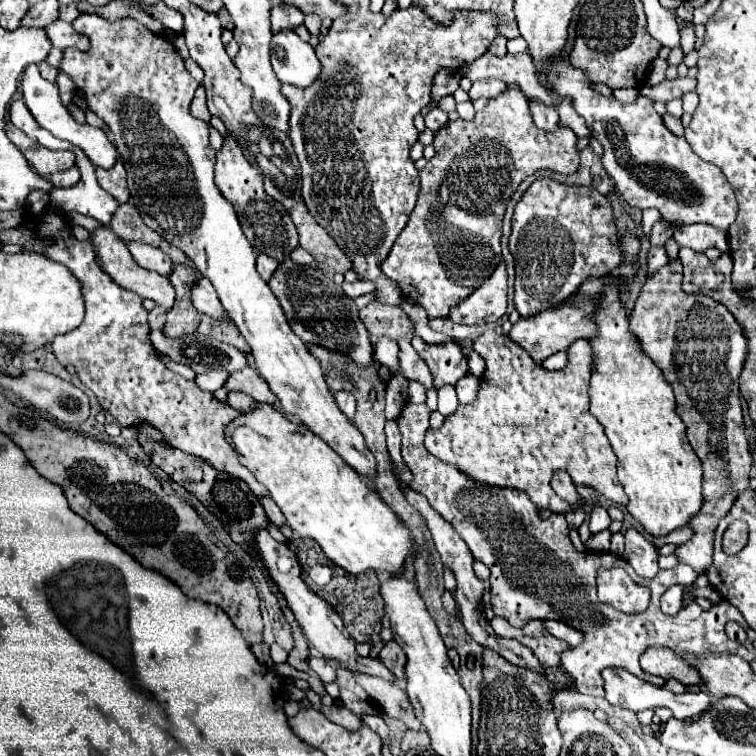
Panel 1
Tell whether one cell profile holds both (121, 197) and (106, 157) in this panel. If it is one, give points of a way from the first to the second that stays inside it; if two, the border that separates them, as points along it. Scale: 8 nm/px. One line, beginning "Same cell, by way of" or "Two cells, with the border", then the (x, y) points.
Two cells, with the border (95, 168), (102, 168), (107, 170), (113, 169), (118, 157)

